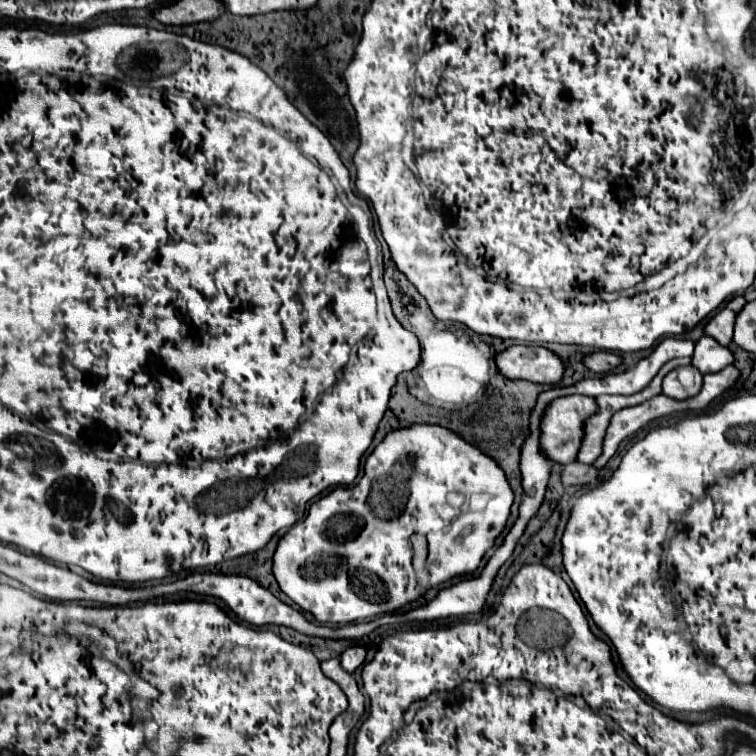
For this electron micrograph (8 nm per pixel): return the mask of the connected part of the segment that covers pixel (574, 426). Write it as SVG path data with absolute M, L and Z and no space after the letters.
M566 395L554 399L544 411L546 413L542 415L540 423L540 453L552 463L572 463L574 453L578 451L578 441L582 439L582 421L586 421L586 417L594 413L594 399L584 395Z

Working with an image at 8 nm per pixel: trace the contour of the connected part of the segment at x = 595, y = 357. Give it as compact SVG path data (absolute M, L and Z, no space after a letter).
M594 351L594 353L586 355L586 357L582 359L582 363L584 363L590 371L594 371L594 373L610 373L610 371L614 371L614 369L618 367L620 357L616 357L614 353Z

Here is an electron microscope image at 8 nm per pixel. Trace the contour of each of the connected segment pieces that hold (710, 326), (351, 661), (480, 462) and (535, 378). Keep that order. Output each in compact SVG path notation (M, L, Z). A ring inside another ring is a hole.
M734 297L726 303L726 307L722 311L718 311L704 327L704 333L710 335L712 339L716 339L720 345L728 345L732 341L732 329L734 329L734 319L738 315L738 311L742 309L742 305L746 303L744 297Z
M354 645L354 647L348 647L342 655L340 655L340 665L352 673L356 667L360 667L364 663L364 657L366 657L366 647L362 645Z
M440 425L396 429L366 457L364 475L358 485L338 487L316 501L310 507L308 517L278 541L274 553L274 577L280 589L320 623L344 625L356 619L390 613L418 597L418 583L412 571L412 533L422 533L428 539L426 569L430 585L434 587L478 569L480 559L504 529L512 501L514 495L502 469L498 469L498 465L494 465L482 451L460 441L456 433L450 433ZM370 485L372 489L378 487L380 507L368 507L366 503ZM400 487L406 487L408 495L400 495Z
M512 345L496 355L498 371L512 381L530 381L554 385L562 379L564 365L560 357L544 347Z

